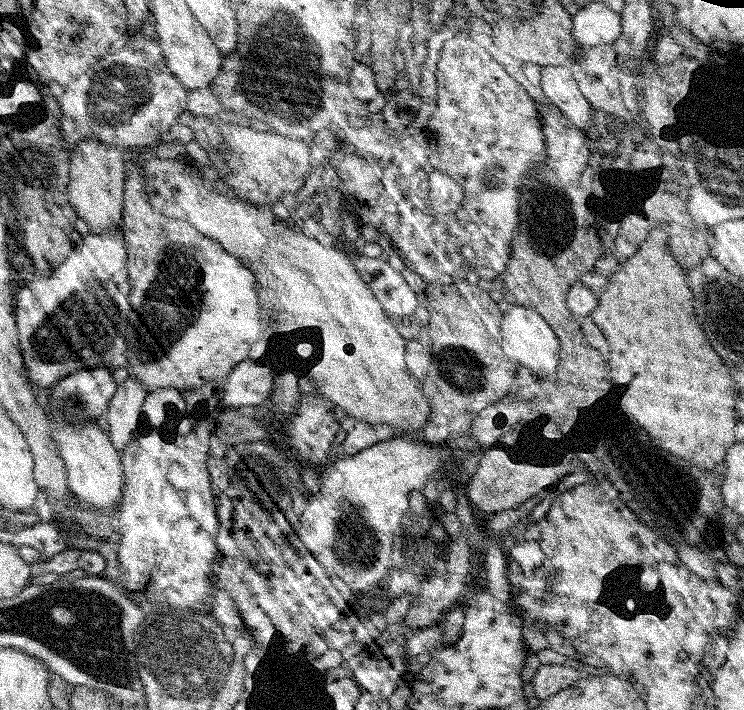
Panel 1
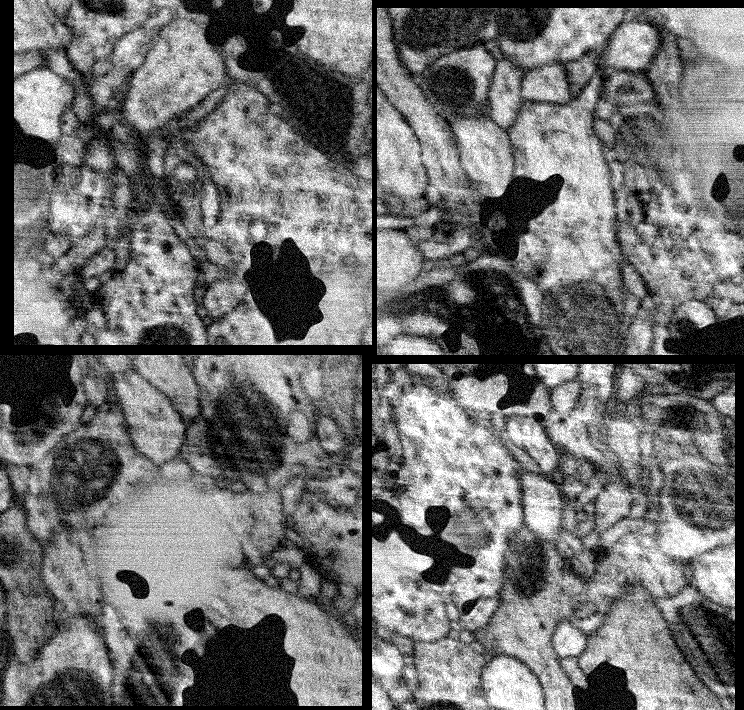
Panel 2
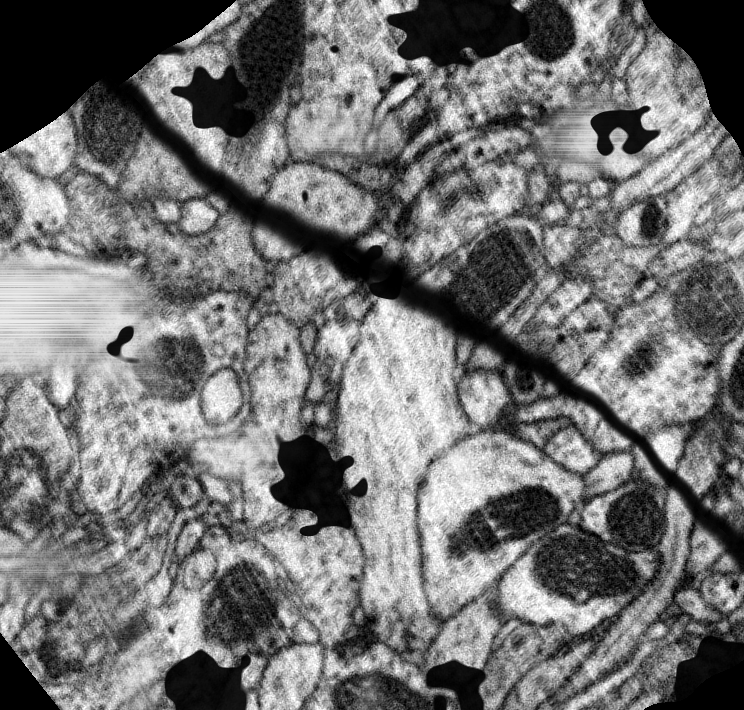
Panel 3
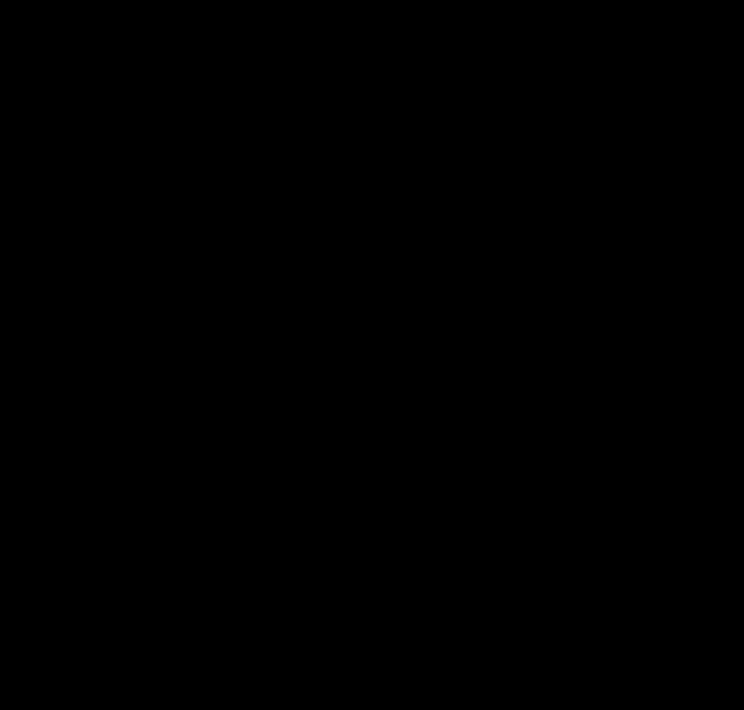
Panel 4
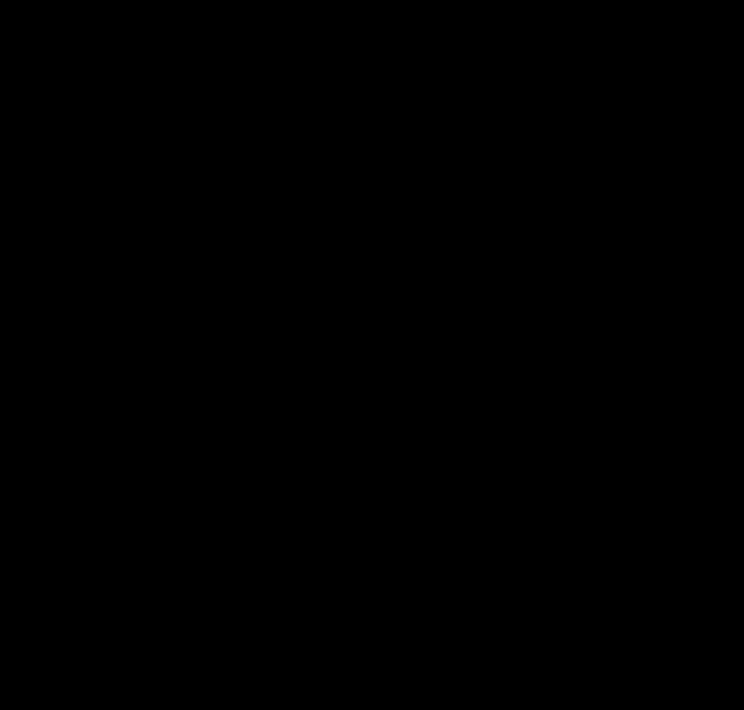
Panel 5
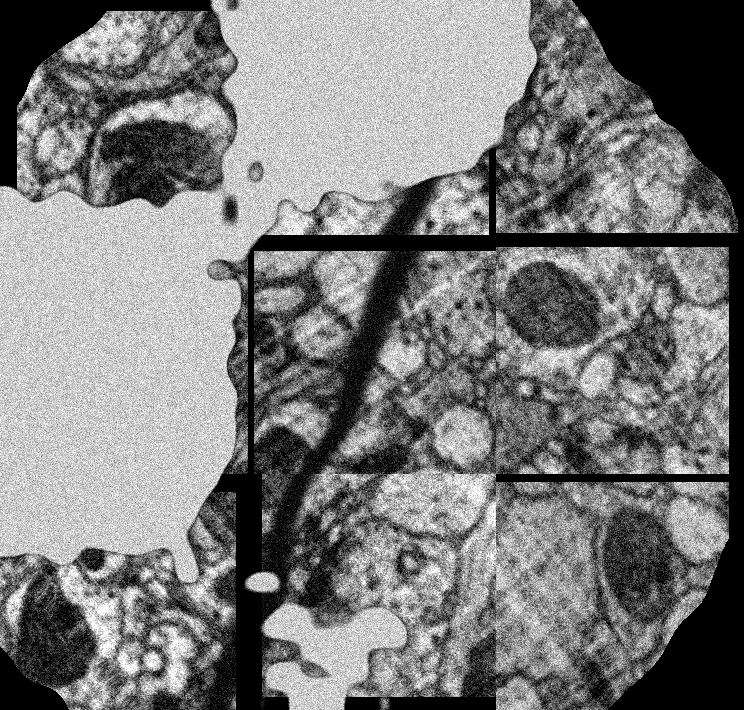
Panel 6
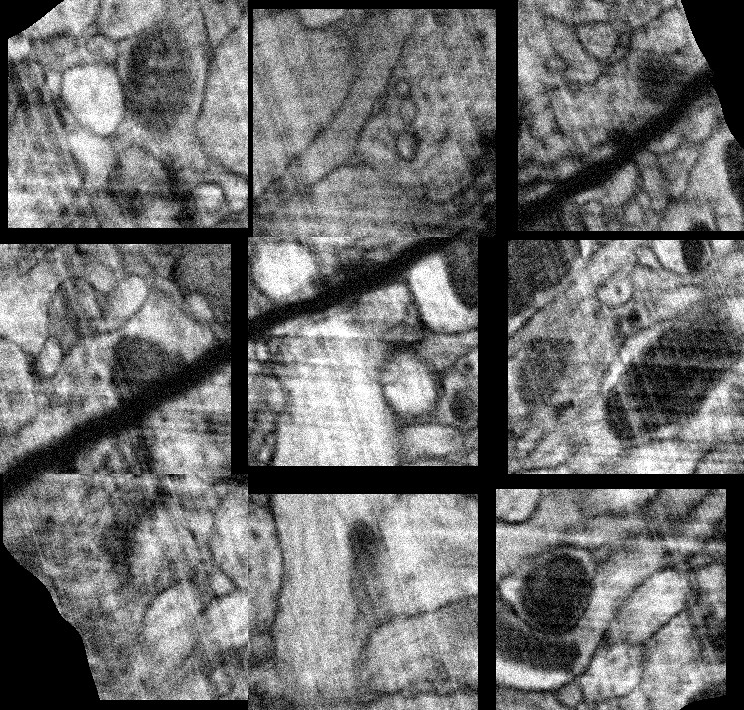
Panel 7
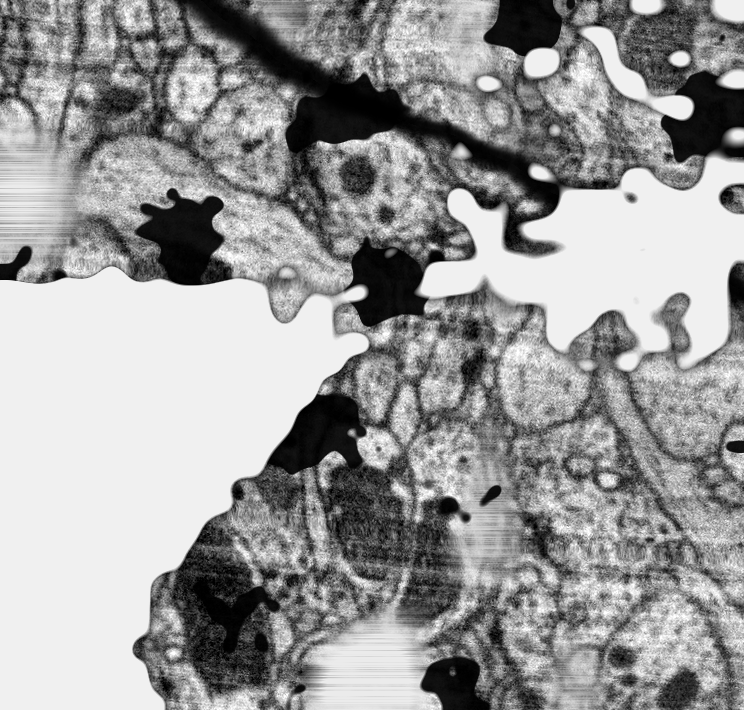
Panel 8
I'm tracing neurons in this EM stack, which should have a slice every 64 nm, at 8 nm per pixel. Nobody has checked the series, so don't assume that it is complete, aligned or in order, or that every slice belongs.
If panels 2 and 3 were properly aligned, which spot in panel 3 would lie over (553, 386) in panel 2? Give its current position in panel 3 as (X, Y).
(5, 398)

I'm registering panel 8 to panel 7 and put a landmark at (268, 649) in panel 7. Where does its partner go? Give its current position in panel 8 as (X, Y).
(168, 135)

